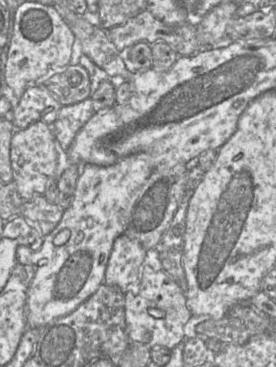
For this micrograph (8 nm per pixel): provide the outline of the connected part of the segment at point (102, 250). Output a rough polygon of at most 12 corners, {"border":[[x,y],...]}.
{"border":[[143,152],[83,164],[73,199],[28,257],[28,328],[104,282],[152,174]]}

